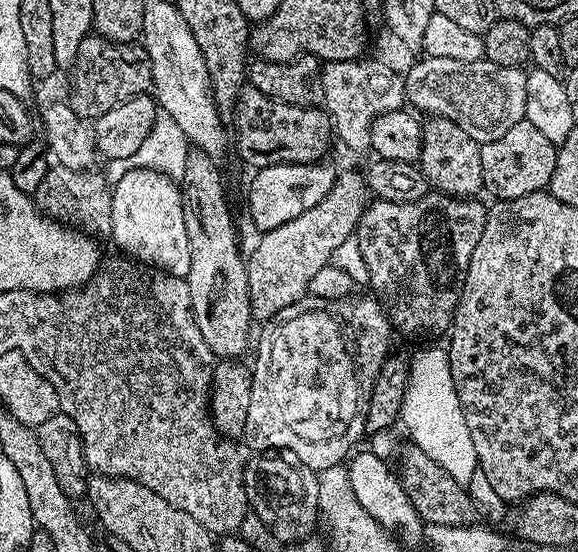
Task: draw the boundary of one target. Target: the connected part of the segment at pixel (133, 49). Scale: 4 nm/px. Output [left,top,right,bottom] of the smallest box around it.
[67,32,153,120]

